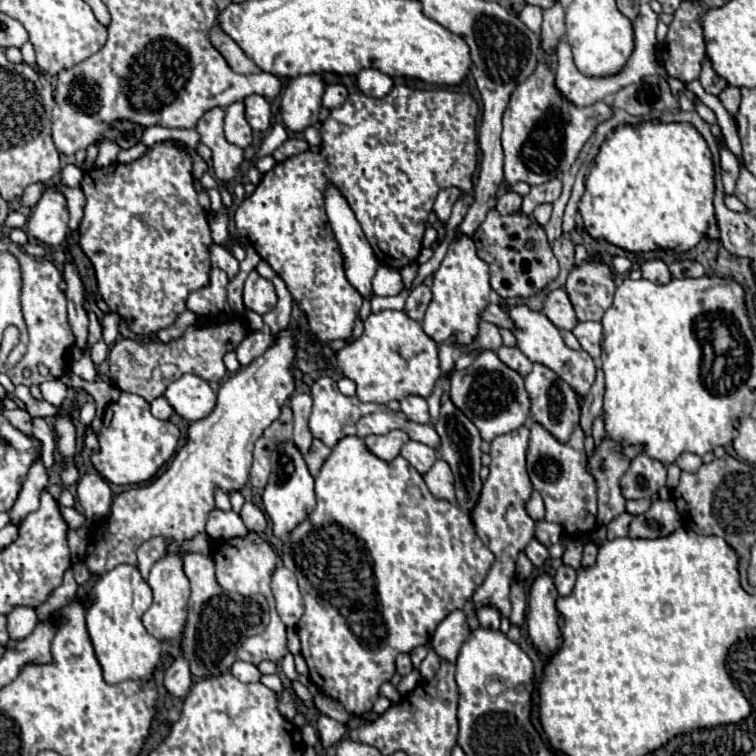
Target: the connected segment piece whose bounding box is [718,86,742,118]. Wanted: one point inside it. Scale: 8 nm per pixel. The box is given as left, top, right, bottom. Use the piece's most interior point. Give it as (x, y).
(730, 97)

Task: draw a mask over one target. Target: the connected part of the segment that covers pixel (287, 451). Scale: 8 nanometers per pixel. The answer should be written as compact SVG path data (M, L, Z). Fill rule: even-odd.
M280 442L276 446L276 450L272 452L270 460L272 460L272 474L270 474L270 482L264 488L262 502L264 502L266 514L272 520L274 534L282 538L290 530L294 530L302 520L306 520L308 512L316 506L314 478L306 466L302 452L292 442Z

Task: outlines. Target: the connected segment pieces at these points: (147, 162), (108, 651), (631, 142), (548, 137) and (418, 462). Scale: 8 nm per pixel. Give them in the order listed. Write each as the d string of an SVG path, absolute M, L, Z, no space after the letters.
M174 140L156 142L144 156L130 164L114 162L106 168L86 172L80 188L86 194L84 218L80 222L80 248L96 270L98 292L104 302L124 320L132 320L130 328L136 334L152 336L170 326L186 310L188 294L208 284L210 272L208 250L212 238L206 210L198 204L190 154Z
M120 564L102 574L88 592L86 626L96 650L96 658L104 670L108 684L132 678L150 678L160 660L160 640L152 638L142 626L142 614L152 604L152 590L142 578L138 566Z
M652 120L640 126L622 126L614 134L606 136L586 176L586 192L580 200L584 228L592 238L602 238L630 252L648 252L658 248L688 252L706 236L706 232L710 239L719 239L717 223L712 220L715 217L712 206L715 195L714 175L712 152L702 134L692 124L664 124Z
M540 62L526 78L526 82L518 84L512 92L510 104L504 112L504 130L502 130L502 148L504 148L504 178L512 186L516 182L528 182L530 186L544 184L566 172L584 142L592 136L596 126L612 116L610 106L604 102L594 102L592 106L574 106L570 100L554 84L554 72L548 62Z
M414 440L406 442L406 444L402 446L400 454L402 454L420 474L426 474L426 470L428 470L428 468L434 464L434 460L436 460L436 452L434 452L430 446L420 444L420 442L414 442Z

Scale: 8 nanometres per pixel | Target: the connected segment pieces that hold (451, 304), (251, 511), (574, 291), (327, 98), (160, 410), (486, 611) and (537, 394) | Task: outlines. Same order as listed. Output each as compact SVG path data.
M456 234L448 246L448 252L440 268L434 272L432 302L422 320L422 328L436 342L442 342L448 336L456 334L458 344L470 344L476 336L476 326L480 320L478 314L488 306L488 298L490 298L488 266L478 258L474 240L466 234Z
M244 502L242 508L244 508L244 524L246 524L246 528L254 530L258 534L264 534L266 526L268 526L268 520L266 520L264 512L252 502Z
M592 254L570 270L564 290L574 306L578 322L600 322L602 314L610 308L616 284L612 270L602 262L600 254Z
M332 84L332 86L326 86L326 92L322 96L322 104L328 110L330 108L338 108L338 106L344 104L346 96L348 96L348 90L346 90L344 84Z
M164 396L156 398L150 406L152 406L152 414L154 414L156 418L160 418L160 420L168 420L168 418L174 414L174 410L172 410L170 402L168 402Z
M486 604L478 610L478 620L480 620L480 626L484 626L484 628L498 628L500 626L500 610Z
M534 364L532 372L526 376L526 390L532 400L530 418L536 420L538 424L542 424L560 442L566 442L580 416L580 404L576 400L576 392L570 386L566 386L566 382L562 378L558 378L558 374L554 374L550 368L546 368L542 364Z

